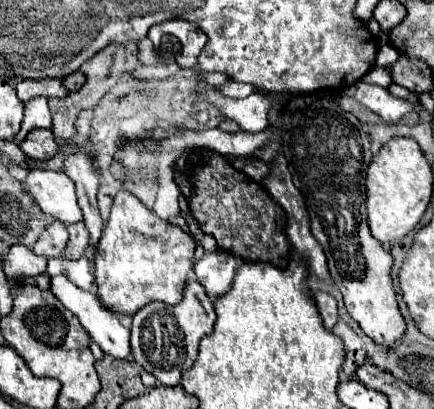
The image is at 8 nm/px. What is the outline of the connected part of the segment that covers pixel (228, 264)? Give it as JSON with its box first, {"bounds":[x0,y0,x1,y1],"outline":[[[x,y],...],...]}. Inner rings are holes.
{"bounds":[194,252,238,300],"outline":[[[206,252],[202,260],[194,264],[196,280],[204,286],[206,294],[214,300],[222,298],[226,290],[232,288],[234,274],[236,274],[238,258],[226,252]]]}

